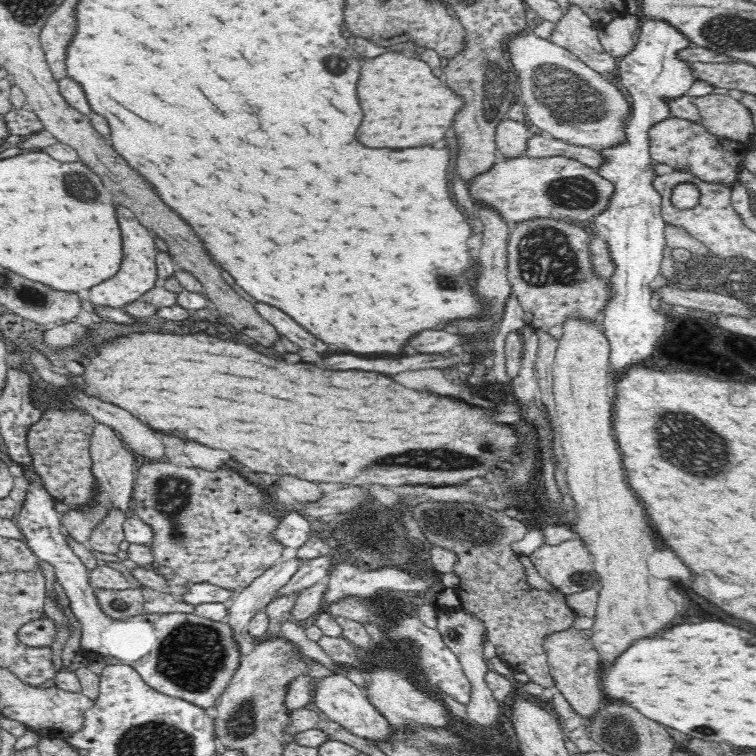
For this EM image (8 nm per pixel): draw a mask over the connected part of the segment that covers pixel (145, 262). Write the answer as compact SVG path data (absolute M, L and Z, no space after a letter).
M118 206L116 216L118 216L118 224L122 230L122 244L124 244L120 268L114 274L114 278L90 288L89 301L93 306L113 306L118 309L130 302L137 301L142 294L152 290L157 284L155 260L158 251L154 244L154 237L150 236L150 231L142 225L129 208Z

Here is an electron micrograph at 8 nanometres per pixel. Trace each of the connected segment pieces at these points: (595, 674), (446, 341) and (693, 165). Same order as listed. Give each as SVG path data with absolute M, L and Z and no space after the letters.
M570 627L560 631L560 633L547 635L543 641L550 674L554 679L553 689L564 696L576 713L590 722L603 705L600 702L602 692L600 692L600 682L598 682L602 669L601 660L594 643L589 638L581 637L578 629Z
M424 330L422 334L416 334L414 338L410 338L410 342L406 342L404 354L412 356L412 354L446 352L446 350L454 348L456 344L460 346L462 342L464 342L464 337L460 337L458 333L450 334L444 330Z
M674 116L659 122L650 130L650 155L660 164L668 164L675 170L689 170L704 182L720 184L736 183L738 168L744 156L751 150L752 141L742 144L730 139L710 134L704 125L676 118Z

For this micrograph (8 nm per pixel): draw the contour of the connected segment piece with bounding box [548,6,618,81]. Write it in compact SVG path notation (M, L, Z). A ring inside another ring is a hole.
M570 6L570 12L556 22L548 40L570 51L588 68L611 81L616 76L618 60L605 51L597 29L592 19L578 6Z

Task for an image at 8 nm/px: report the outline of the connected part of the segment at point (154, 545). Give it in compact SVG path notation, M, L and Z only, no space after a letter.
M139 460L131 514L142 519L154 531L150 544L154 568L159 571L172 569L176 575L187 578L190 584L216 584L239 592L282 556L282 544L274 541L270 535L276 530L280 517L256 509L256 504L263 504L266 500L267 496L256 484L232 469L212 471L180 467L164 460Z

